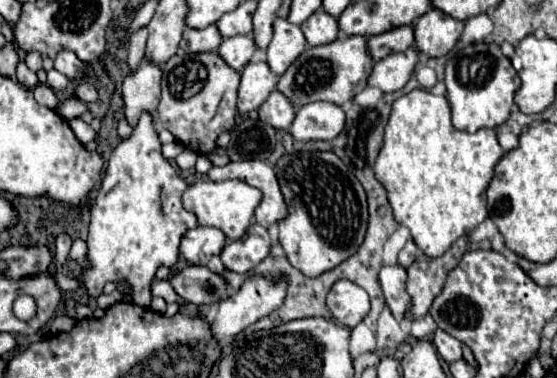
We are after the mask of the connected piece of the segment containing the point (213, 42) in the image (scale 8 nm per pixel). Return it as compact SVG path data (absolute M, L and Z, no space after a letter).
M217 25L205 27L205 29L191 29L187 27L183 31L183 39L181 39L181 49L183 51L217 51L217 47L221 45L223 37L217 29Z

